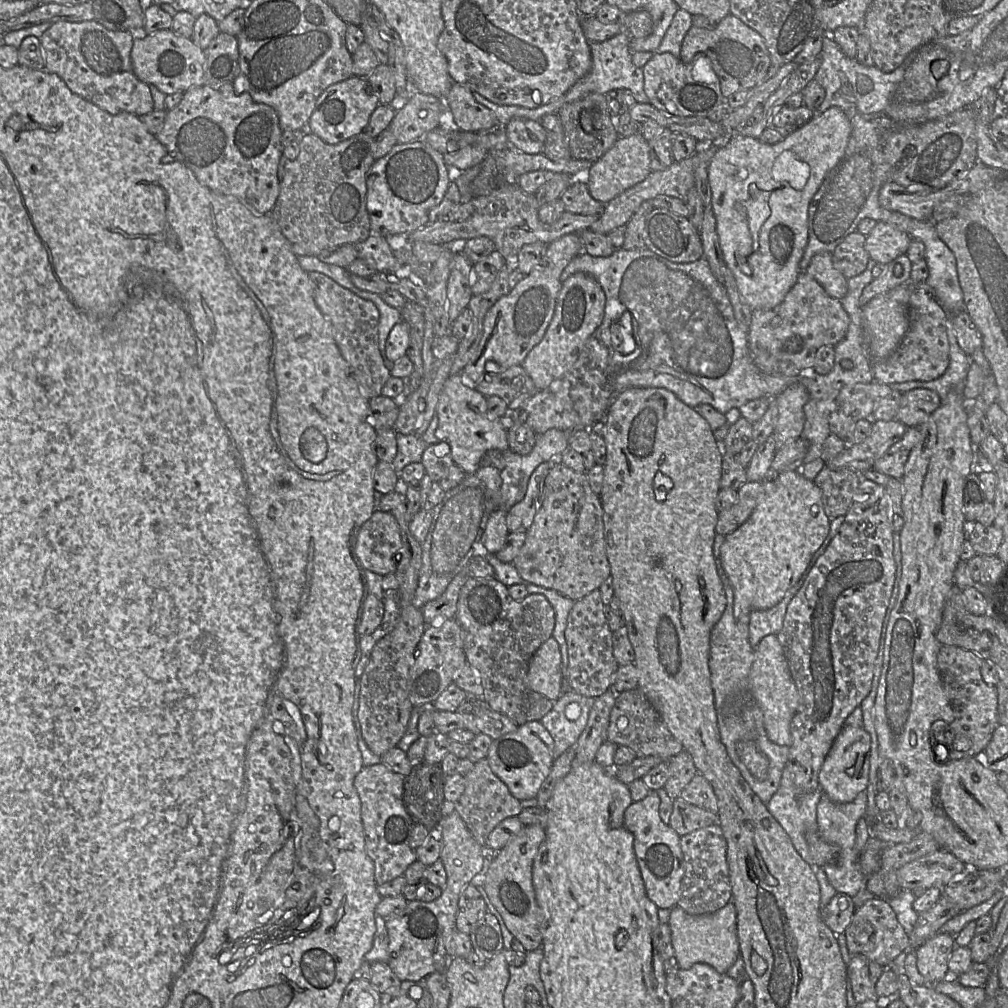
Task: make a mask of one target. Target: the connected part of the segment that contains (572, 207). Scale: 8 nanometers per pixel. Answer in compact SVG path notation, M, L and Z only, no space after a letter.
M583 178L573 179L560 199L565 211L580 215L601 215L605 206L590 195Z

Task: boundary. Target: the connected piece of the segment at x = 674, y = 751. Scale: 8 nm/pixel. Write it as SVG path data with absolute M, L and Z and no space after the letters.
M639 688L617 695L610 714L606 741L628 747L637 757L657 756L666 761L684 750Z

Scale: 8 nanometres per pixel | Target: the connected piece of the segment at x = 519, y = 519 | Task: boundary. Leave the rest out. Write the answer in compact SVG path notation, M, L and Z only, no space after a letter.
M543 462L531 474L525 497L513 505L506 517L506 525L510 532L527 531L540 508L545 479L555 462Z

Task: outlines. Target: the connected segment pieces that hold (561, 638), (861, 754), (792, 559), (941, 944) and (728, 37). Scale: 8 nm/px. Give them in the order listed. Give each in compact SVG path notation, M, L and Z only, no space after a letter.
M525 582L525 586L529 594L544 595L555 611L555 625L552 632L552 637L554 637L559 644L562 657L561 695L573 692L571 691L571 687L568 682L568 648L565 639L565 628L567 626L568 615L572 610L575 601L552 589L527 582Z
M845 725L834 740L819 772L819 785L823 794L835 803L852 802L859 793L864 792L869 782L869 753L871 749L871 736L861 727Z
M785 471L763 480L760 502L749 519L725 536L721 546L724 571L734 592L734 616L739 619L753 610L767 610L777 605L786 592L803 577L813 555L829 533L830 520L823 507L821 489L800 471Z
M938 933L914 950L917 968L927 985L934 986L949 978L948 960L956 946L955 936Z
M729 13L713 30L692 25L686 33L680 50L680 60L690 63L697 54L707 56L719 78L722 95L727 99L740 90L751 90L766 77L771 61L764 38Z

